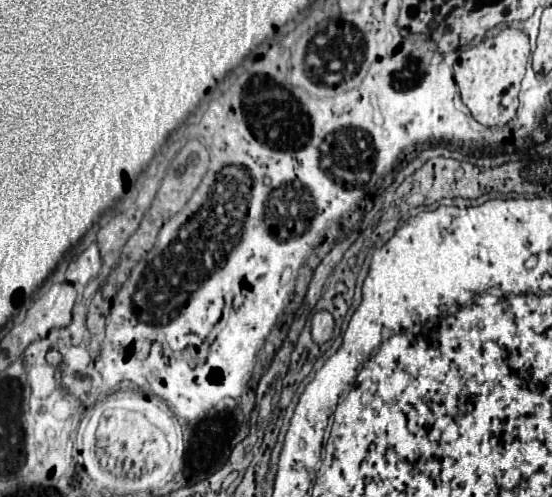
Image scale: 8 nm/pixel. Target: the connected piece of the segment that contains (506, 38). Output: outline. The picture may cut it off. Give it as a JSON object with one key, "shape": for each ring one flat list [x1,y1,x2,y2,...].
{"shape":[[503,28,497,34,489,34,477,46,467,48,455,62,455,82,461,88,465,106,473,118,483,126,503,126,517,110,517,94,525,76,529,60,529,36,525,30]]}

